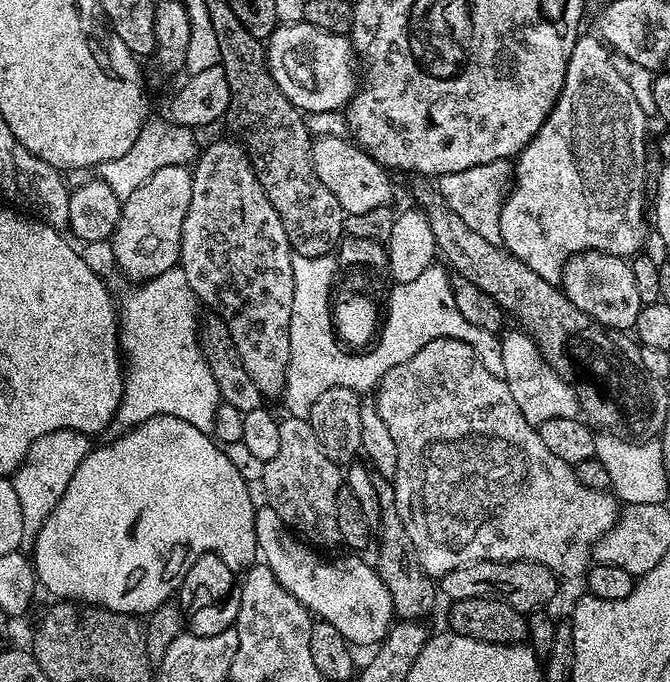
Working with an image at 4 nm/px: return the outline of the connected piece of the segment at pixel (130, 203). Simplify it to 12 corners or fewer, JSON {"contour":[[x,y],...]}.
{"contour":[[192,168],[123,197],[110,239],[132,282],[179,265]]}

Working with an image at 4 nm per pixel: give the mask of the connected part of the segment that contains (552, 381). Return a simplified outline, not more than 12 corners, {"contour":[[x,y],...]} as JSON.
{"contour":[[527,332],[499,337],[504,381],[533,426],[579,417]]}

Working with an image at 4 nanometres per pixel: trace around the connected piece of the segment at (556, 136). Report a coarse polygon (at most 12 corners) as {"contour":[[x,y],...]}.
{"contour":[[581,35],[500,205],[561,283],[644,244],[649,113]]}

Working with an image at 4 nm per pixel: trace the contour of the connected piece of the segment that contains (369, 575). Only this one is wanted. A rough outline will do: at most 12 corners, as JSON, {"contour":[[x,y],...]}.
{"contour":[[257,507],[259,559],[349,645],[379,645],[390,590],[356,554],[323,560]]}

